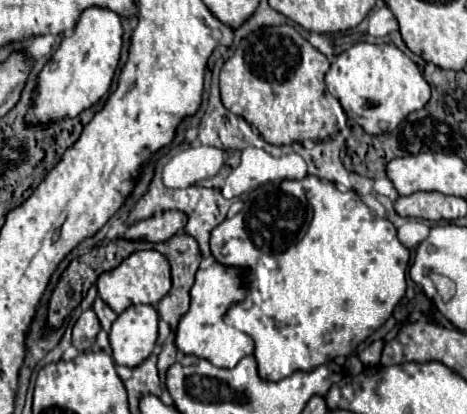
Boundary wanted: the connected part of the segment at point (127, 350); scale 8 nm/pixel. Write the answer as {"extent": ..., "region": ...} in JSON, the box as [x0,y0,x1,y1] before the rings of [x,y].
{"extent":[110,304,158,366],"region":[[[138,304],[124,310],[110,330],[112,358],[118,366],[138,366],[154,350],[158,338],[158,312],[154,306]]]}

